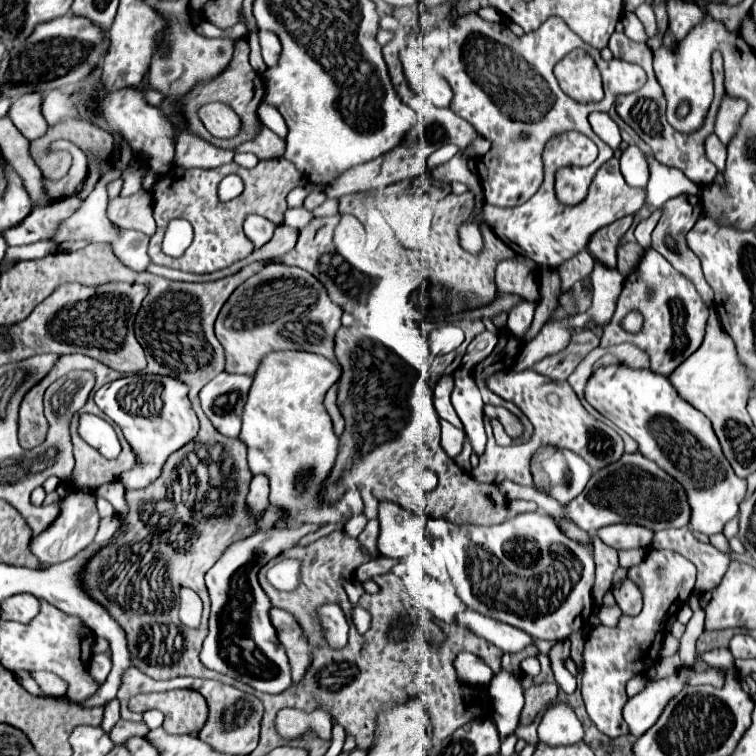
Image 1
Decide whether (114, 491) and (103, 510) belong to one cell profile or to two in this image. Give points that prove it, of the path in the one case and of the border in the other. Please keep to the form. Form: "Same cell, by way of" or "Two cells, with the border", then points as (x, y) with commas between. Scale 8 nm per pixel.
Two cells, with the border (97, 489), (97, 495), (108, 500), (108, 502), (112, 504), (112, 506), (115, 508), (115, 511), (118, 514)

